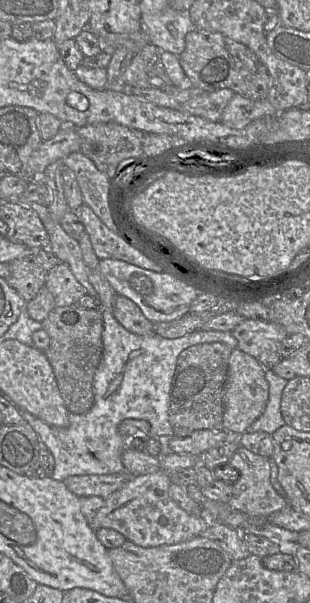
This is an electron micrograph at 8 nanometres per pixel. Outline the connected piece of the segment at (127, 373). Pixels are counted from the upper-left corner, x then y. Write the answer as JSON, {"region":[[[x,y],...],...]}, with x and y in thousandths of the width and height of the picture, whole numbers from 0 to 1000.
{"region":[[[329,514],[332,592],[303,629],[306,668],[265,688],[223,685],[216,708],[165,706],[65,680],[77,698],[94,701],[148,736],[174,760],[168,793],[203,798],[235,788],[361,786],[403,779],[394,750],[413,728],[384,716],[387,701],[413,693],[458,695],[484,701],[494,723],[558,723],[545,700],[545,643],[581,585],[635,570],[713,567],[748,579],[768,567],[745,549],[629,547],[574,561],[532,561],[510,554],[442,556],[406,547],[368,526],[365,517]]]}

